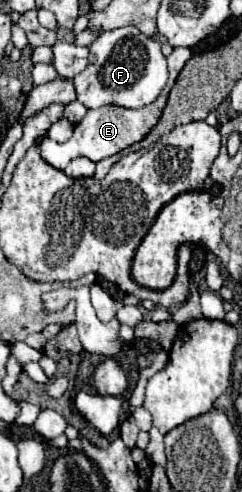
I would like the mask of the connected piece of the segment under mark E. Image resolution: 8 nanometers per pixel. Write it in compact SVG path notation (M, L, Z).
M174 48L172 54L166 58L168 60L168 70L170 70L170 78L168 78L168 84L162 88L158 100L154 100L152 104L144 106L144 108L138 108L138 110L130 110L130 108L122 108L122 106L102 106L102 108L96 108L96 110L88 110L86 116L82 118L82 122L78 122L74 126L74 134L68 142L64 144L58 144L58 142L52 142L52 140L46 140L42 142L40 146L40 154L42 158L58 168L58 170L64 170L66 164L78 156L84 156L84 158L90 158L92 162L100 162L112 154L118 154L122 152L124 148L140 142L154 126L156 122L160 120L162 116L162 110L164 110L164 104L166 104L166 98L168 98L168 92L176 80L176 76L180 74L180 70L184 68L186 60L190 58L190 50L188 48Z

